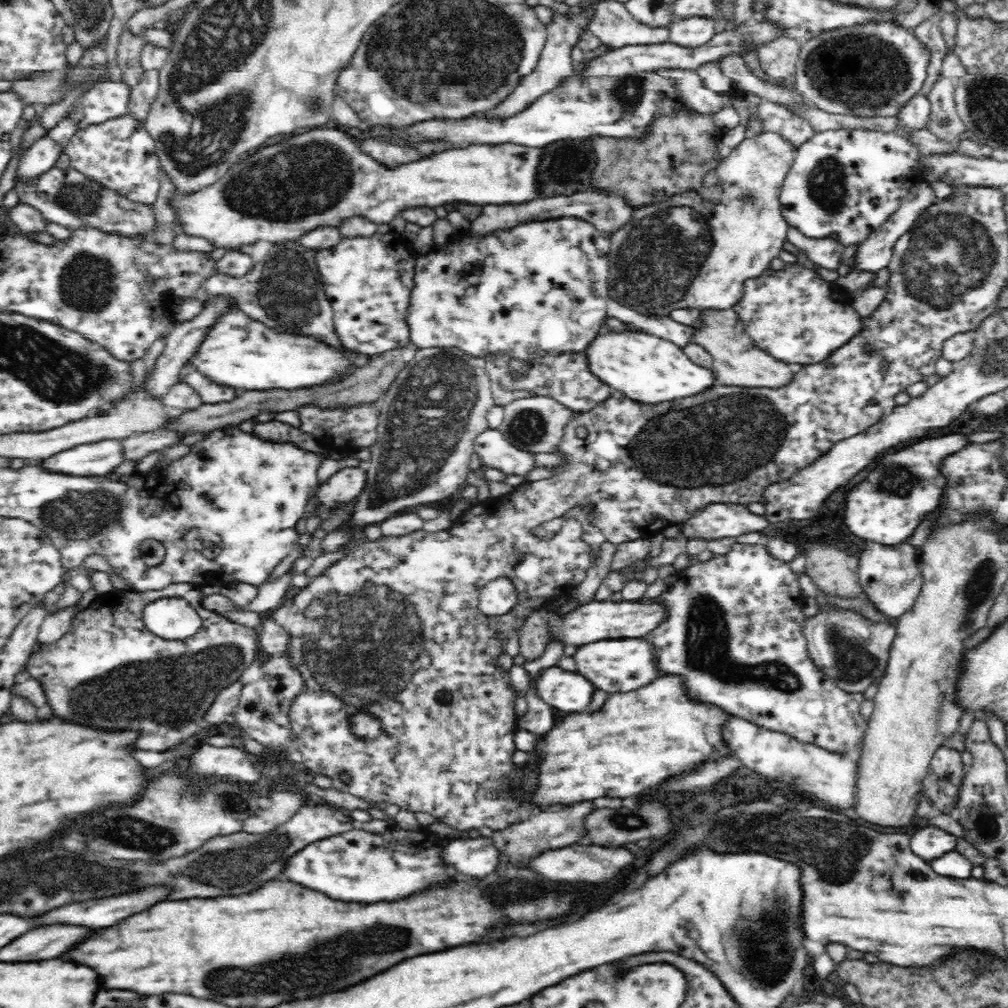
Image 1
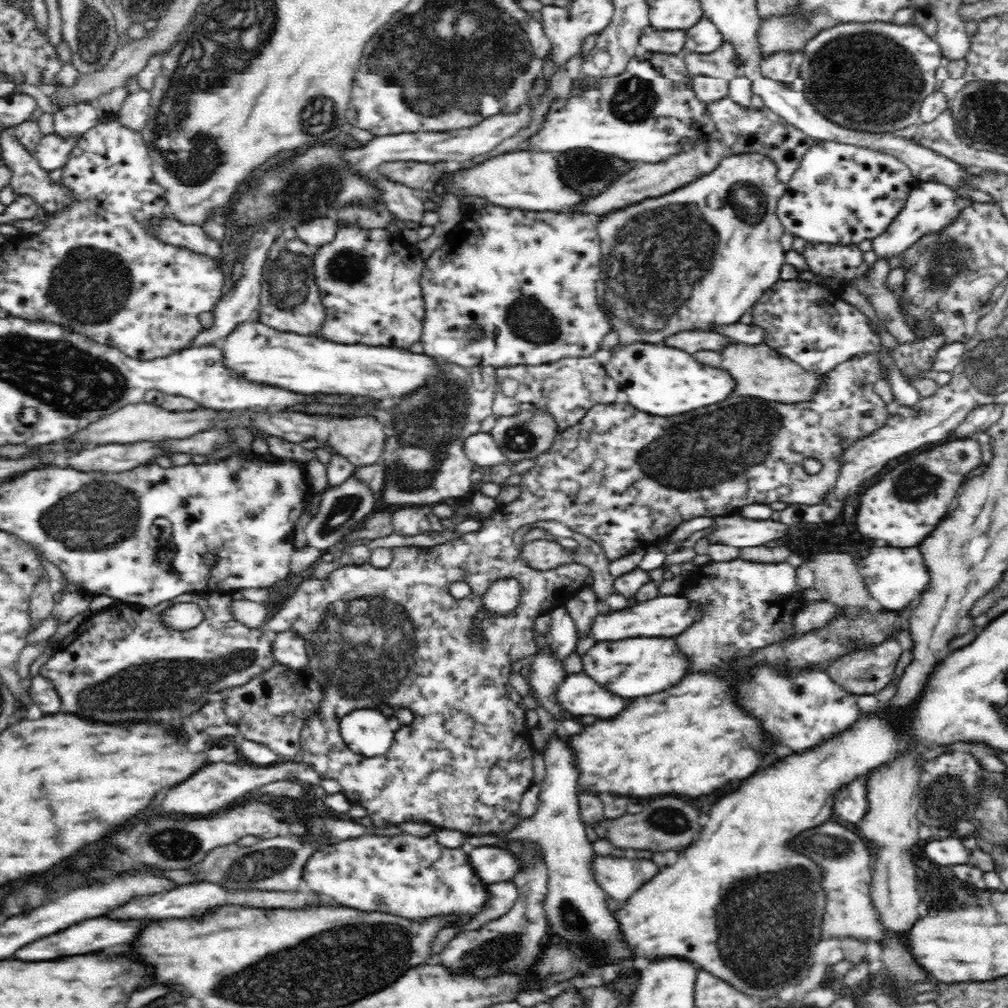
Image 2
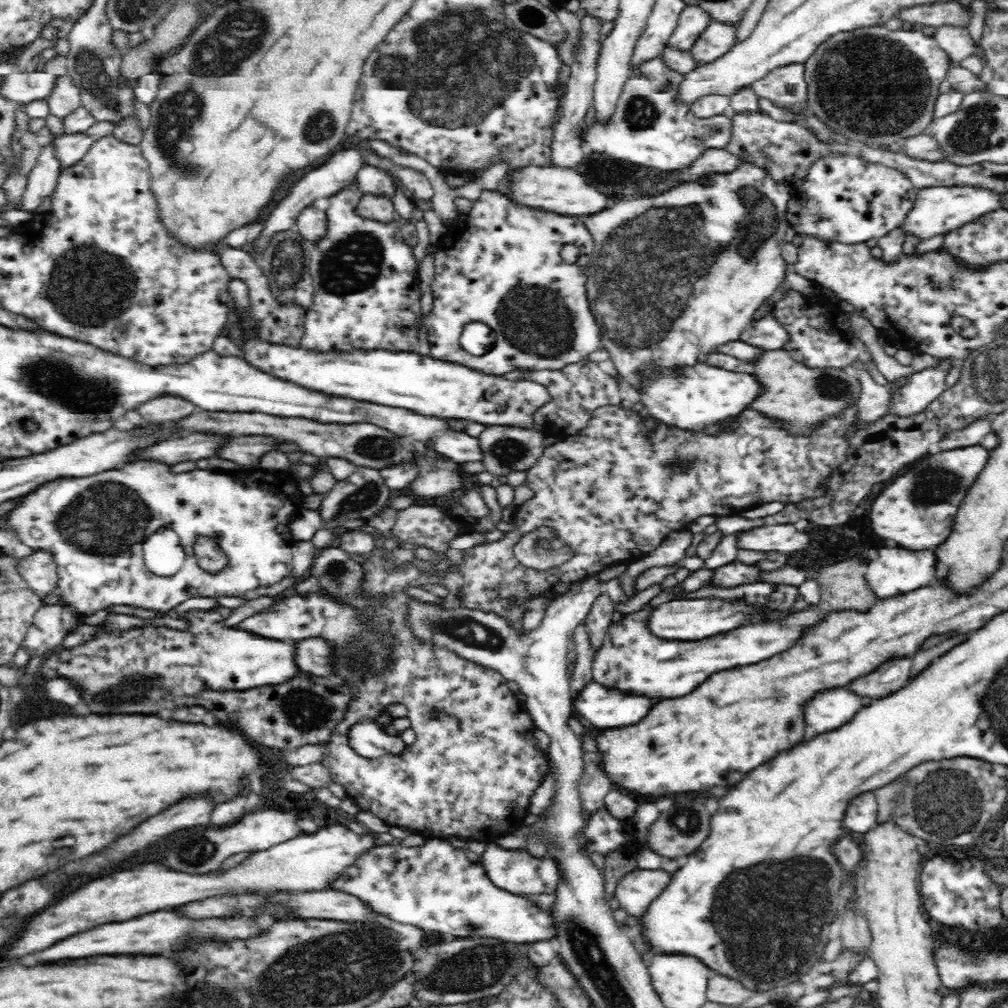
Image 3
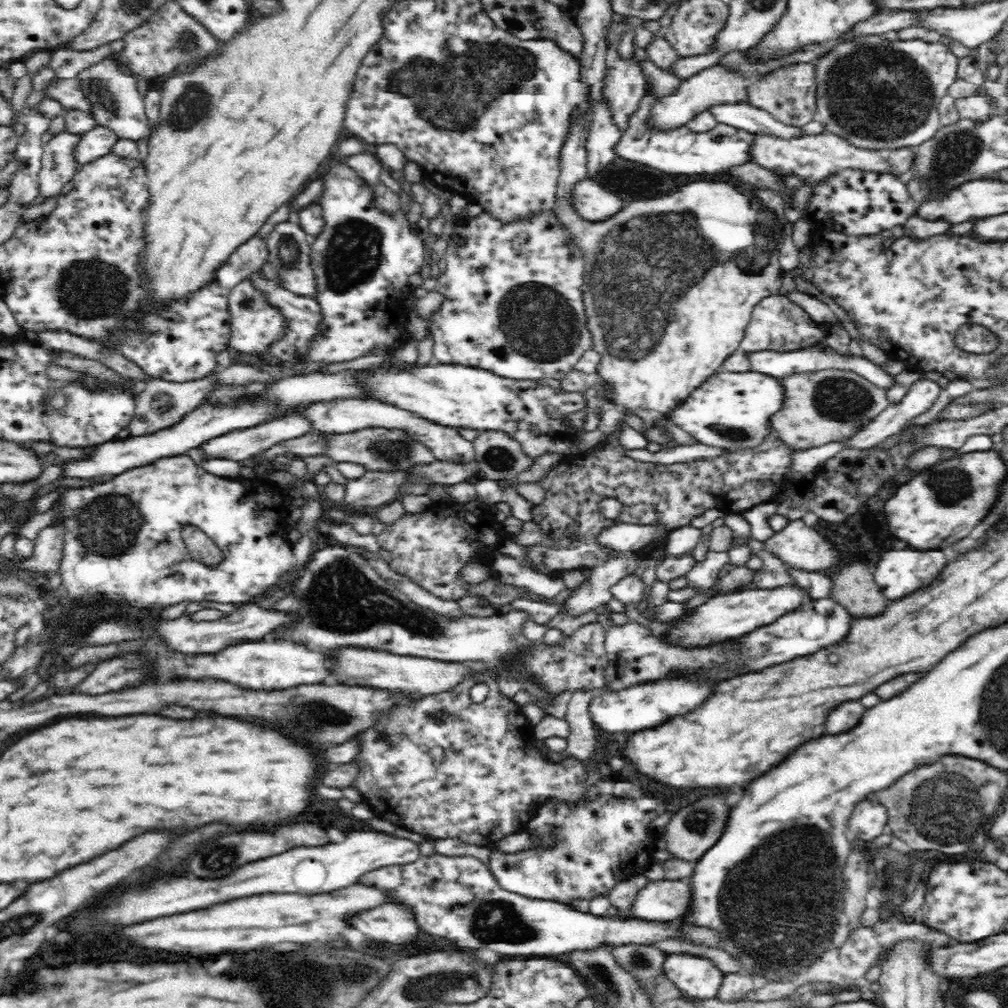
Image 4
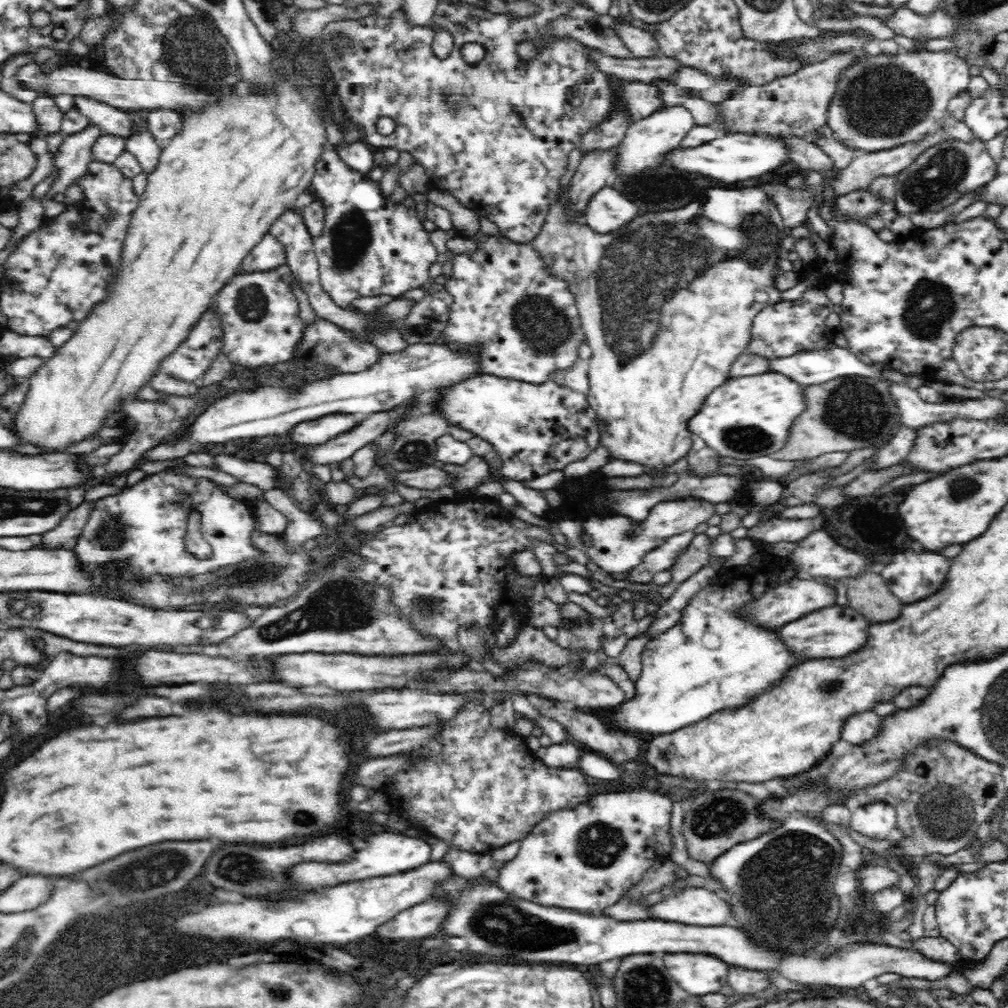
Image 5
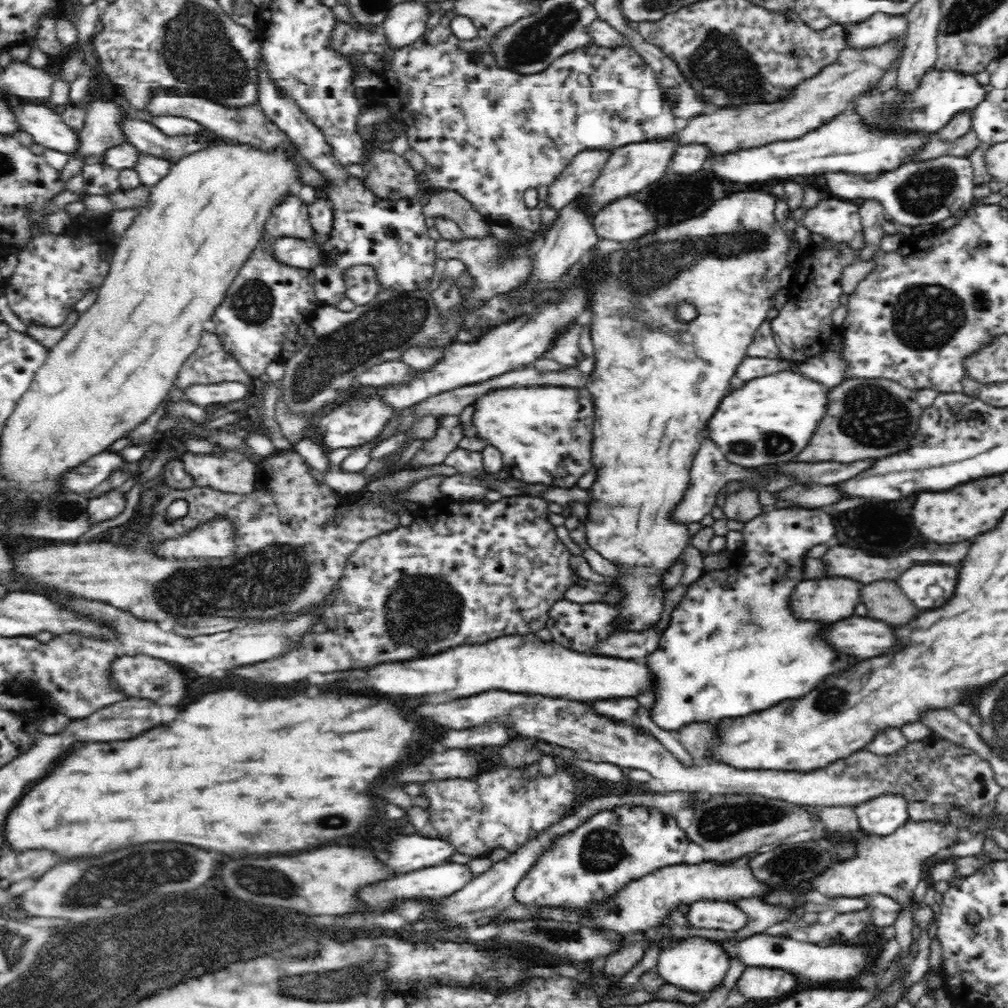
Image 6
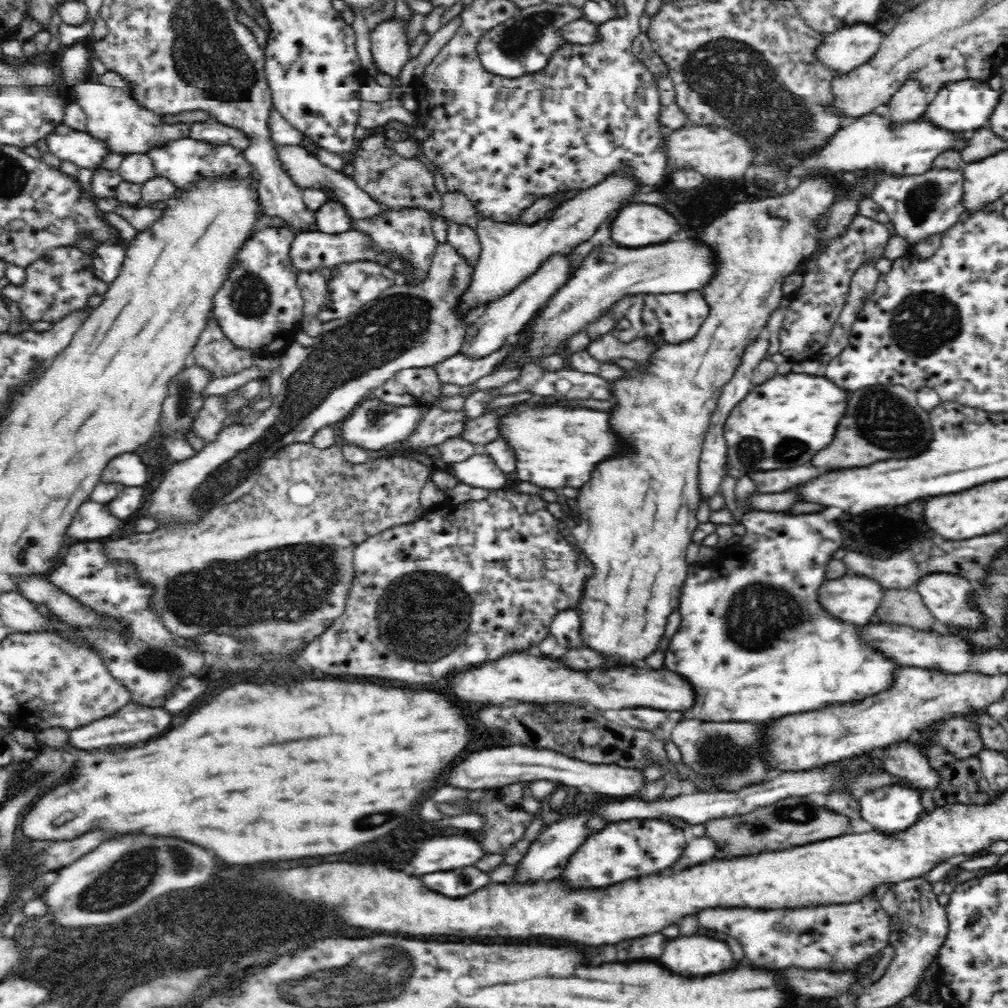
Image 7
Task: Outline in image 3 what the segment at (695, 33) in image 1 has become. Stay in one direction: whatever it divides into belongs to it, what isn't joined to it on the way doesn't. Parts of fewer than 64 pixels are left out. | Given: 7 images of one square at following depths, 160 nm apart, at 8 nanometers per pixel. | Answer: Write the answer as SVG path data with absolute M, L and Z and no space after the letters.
M710 21L708 28L698 36L691 51L700 61L706 64L726 54L736 44L736 27L728 27L720 22Z

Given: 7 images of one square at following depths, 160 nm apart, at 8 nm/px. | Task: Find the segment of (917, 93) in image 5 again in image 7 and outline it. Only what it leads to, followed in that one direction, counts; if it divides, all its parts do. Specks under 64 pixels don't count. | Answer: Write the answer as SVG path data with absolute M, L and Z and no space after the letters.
M956 79L944 83L936 94L931 95L928 108L921 114L920 120L952 132L982 128L986 126L989 114L998 104L1000 94L1000 91L993 90L988 82L980 79Z

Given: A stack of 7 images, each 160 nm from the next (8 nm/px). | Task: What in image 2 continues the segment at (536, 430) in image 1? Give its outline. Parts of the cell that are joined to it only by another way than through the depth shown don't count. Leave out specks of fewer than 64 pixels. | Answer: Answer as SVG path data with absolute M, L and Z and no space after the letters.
M544 408L522 409L511 415L497 417L494 428L490 434L496 439L499 448L509 460L517 463L528 458L536 459L543 453L548 452L559 434L558 423L554 415Z

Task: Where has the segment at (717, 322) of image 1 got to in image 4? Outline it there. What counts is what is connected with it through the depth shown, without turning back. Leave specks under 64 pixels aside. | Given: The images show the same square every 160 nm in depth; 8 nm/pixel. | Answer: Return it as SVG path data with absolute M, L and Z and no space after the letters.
M828 367L815 371L794 371L780 377L779 383L783 388L781 405L767 419L770 429L798 452L852 437L858 432L860 423L868 424L889 405L886 389L846 369Z

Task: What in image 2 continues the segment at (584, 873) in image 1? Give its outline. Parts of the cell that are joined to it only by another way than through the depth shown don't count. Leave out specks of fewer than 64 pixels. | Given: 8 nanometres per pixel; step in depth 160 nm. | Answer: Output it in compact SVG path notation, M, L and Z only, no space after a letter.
M592 855L591 873L593 881L600 886L608 897L616 900L628 898L632 890L640 888L652 874L656 874L659 866L656 866L652 860L638 858L636 856L618 856L618 855Z

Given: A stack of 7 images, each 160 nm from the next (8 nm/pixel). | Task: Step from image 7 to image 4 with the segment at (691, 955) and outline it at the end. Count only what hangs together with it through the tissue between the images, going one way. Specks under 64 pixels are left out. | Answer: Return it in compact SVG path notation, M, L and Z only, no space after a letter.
M670 954L664 957L661 970L681 996L698 1001L715 998L722 984L718 967L706 957Z

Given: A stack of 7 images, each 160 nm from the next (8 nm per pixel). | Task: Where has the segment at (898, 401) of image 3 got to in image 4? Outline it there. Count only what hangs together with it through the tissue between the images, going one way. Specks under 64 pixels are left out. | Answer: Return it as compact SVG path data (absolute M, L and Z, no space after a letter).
M923 375L916 380L900 402L889 404L877 414L863 429L849 438L846 448L866 450L884 442L892 434L898 434L916 416L928 412L938 400L940 386Z

